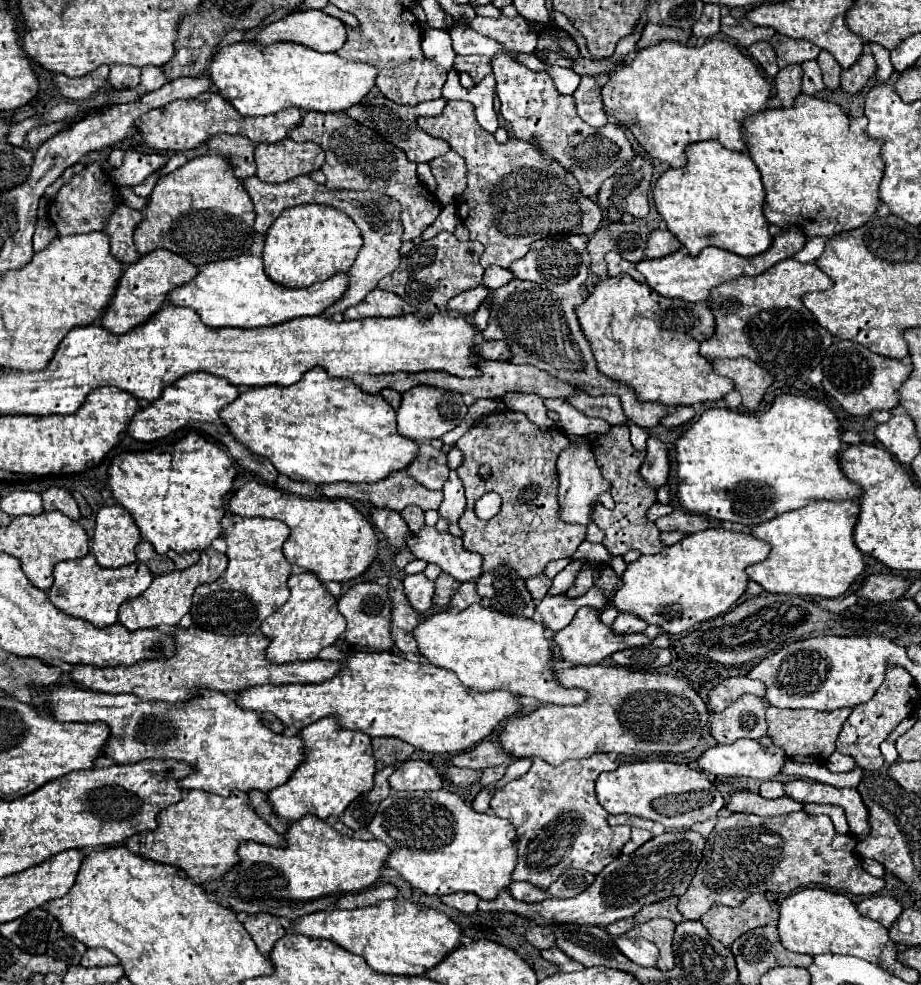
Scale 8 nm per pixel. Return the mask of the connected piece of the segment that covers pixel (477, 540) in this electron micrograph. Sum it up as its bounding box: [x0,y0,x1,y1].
[457,411,587,579]

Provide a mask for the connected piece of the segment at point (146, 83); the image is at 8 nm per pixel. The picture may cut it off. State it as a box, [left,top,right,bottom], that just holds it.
[141,67,169,91]

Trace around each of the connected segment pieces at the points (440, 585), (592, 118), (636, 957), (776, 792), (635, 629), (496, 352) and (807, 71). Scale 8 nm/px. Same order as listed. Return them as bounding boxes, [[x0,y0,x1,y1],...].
[[433,573,459,607],[573,75,609,127],[613,935,659,967],[761,781,785,799],[613,615,647,633],[477,340,511,361],[801,61,825,95]]

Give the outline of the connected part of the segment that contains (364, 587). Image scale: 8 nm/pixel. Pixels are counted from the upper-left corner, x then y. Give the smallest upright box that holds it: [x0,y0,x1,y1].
[339,583,395,651]

